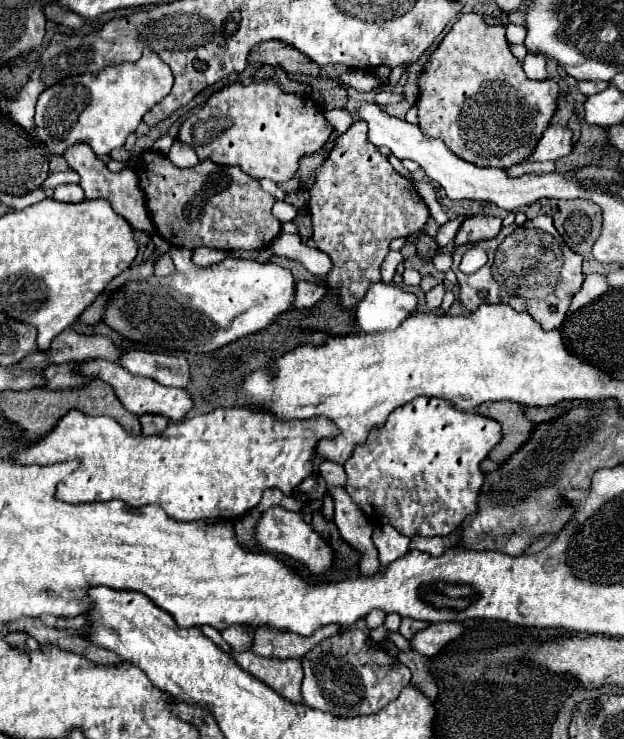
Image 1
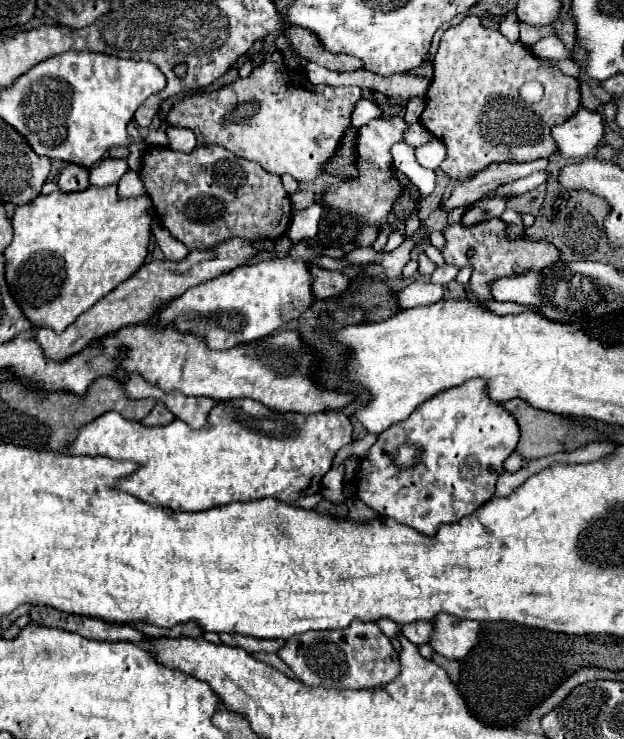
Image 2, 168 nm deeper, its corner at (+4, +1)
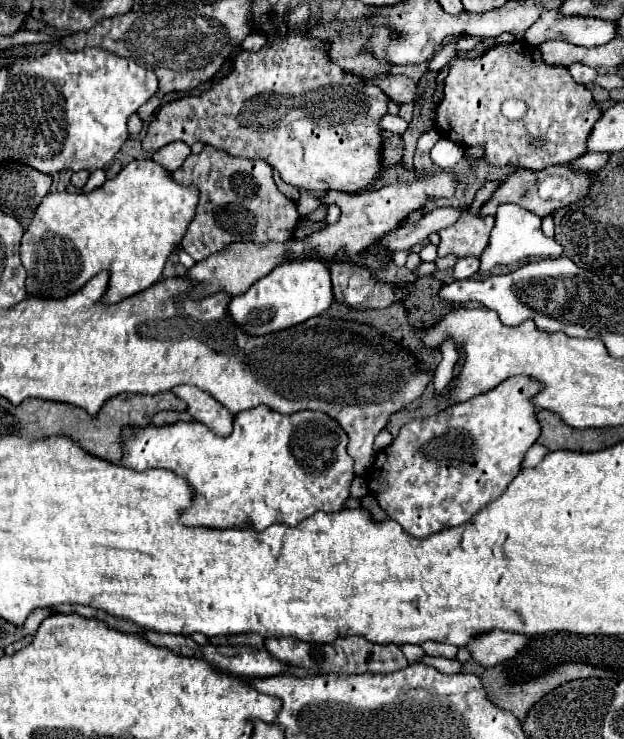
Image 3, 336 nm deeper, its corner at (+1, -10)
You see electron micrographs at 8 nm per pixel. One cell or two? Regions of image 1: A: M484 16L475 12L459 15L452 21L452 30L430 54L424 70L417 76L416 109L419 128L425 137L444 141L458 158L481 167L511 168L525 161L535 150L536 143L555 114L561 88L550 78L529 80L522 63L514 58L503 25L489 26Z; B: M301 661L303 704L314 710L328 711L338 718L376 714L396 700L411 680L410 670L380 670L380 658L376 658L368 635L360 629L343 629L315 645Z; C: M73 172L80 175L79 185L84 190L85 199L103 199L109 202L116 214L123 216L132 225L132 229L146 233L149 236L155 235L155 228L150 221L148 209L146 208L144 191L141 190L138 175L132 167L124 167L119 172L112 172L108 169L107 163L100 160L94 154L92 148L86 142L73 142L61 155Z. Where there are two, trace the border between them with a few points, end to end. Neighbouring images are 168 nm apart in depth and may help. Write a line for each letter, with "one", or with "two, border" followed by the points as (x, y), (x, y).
A: one
B: one
C: one

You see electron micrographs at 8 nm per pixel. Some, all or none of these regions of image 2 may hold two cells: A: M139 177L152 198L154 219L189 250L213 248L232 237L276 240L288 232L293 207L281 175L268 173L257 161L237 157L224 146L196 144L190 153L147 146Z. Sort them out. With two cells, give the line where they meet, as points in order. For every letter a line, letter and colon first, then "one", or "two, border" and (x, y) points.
A: one

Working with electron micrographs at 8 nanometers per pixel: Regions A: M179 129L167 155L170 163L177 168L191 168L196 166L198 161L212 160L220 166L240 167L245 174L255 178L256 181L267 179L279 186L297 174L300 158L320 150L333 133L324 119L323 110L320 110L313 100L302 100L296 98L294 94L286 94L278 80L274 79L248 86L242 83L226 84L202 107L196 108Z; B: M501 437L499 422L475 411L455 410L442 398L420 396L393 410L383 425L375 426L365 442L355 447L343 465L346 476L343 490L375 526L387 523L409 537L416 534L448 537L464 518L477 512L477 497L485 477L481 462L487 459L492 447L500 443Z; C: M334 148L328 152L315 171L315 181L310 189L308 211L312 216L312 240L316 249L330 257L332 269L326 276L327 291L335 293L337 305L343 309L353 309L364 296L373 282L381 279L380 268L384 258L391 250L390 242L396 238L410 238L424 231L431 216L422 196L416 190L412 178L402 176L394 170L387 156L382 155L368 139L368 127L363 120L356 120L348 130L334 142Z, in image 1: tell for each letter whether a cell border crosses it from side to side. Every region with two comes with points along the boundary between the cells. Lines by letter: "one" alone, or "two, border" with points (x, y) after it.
A: two, border (176, 140), (191, 147), (199, 160)
B: one
C: one

